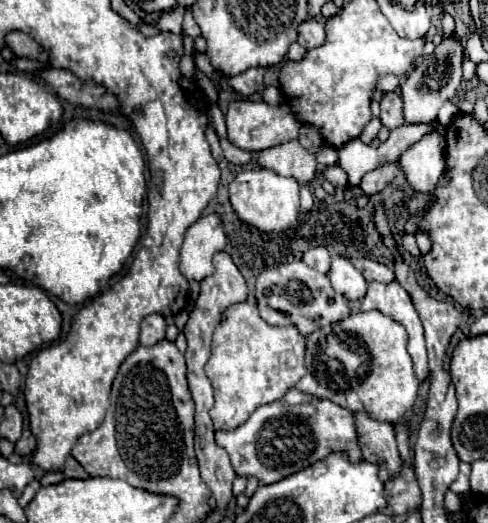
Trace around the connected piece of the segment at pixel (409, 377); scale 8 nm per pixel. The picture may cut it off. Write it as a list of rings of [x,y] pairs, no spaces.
[[[358,311],[358,313],[354,313],[354,315],[350,315],[344,321],[334,325],[333,332],[340,333],[340,331],[362,337],[366,349],[370,351],[370,357],[372,357],[370,359],[370,371],[362,379],[362,383],[348,389],[348,385],[336,385],[332,381],[332,377],[328,379],[328,375],[312,375],[312,371],[316,367],[316,363],[314,363],[316,359],[314,359],[312,351],[308,349],[306,367],[310,369],[310,373],[306,373],[298,381],[296,389],[304,391],[304,393],[310,393],[314,397],[334,401],[336,405],[340,405],[340,407],[344,407],[352,413],[360,411],[360,409],[366,409],[378,421],[396,423],[414,405],[416,395],[418,395],[418,387],[420,387],[420,381],[418,381],[418,377],[412,369],[412,357],[406,351],[406,341],[408,341],[406,329],[398,321],[394,321],[392,317],[388,317],[380,311]]]

